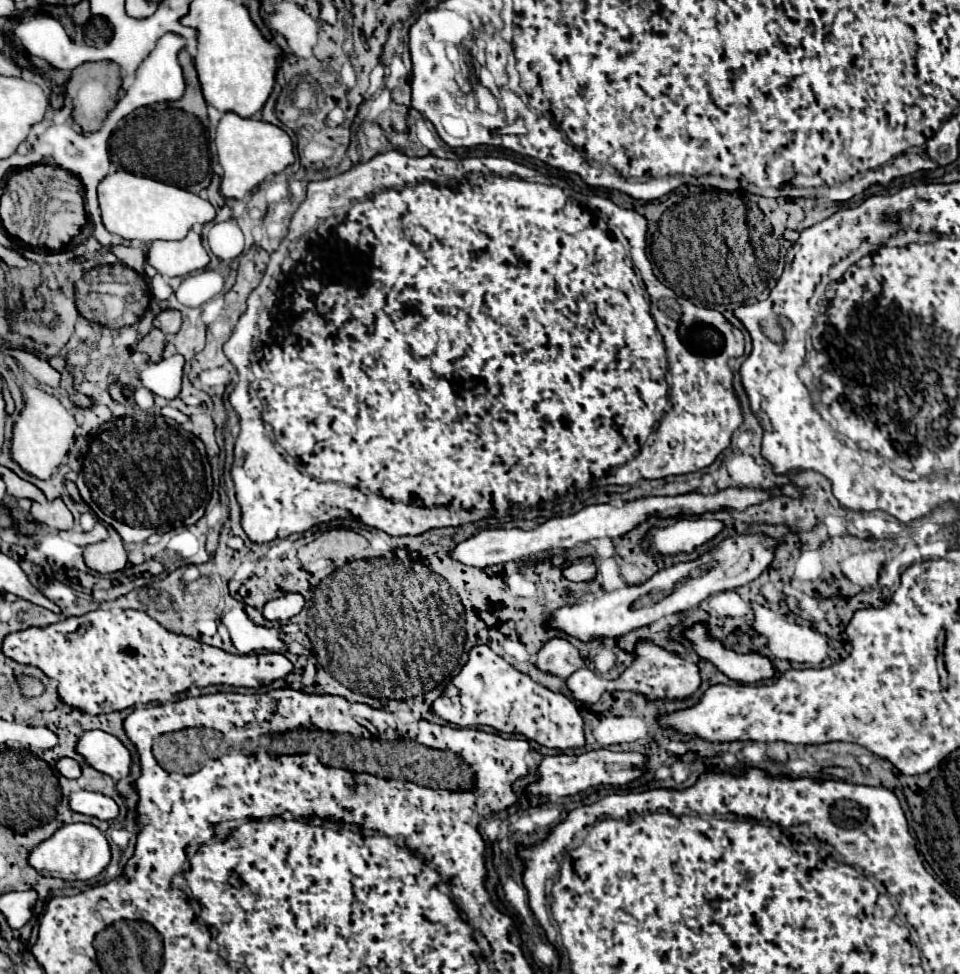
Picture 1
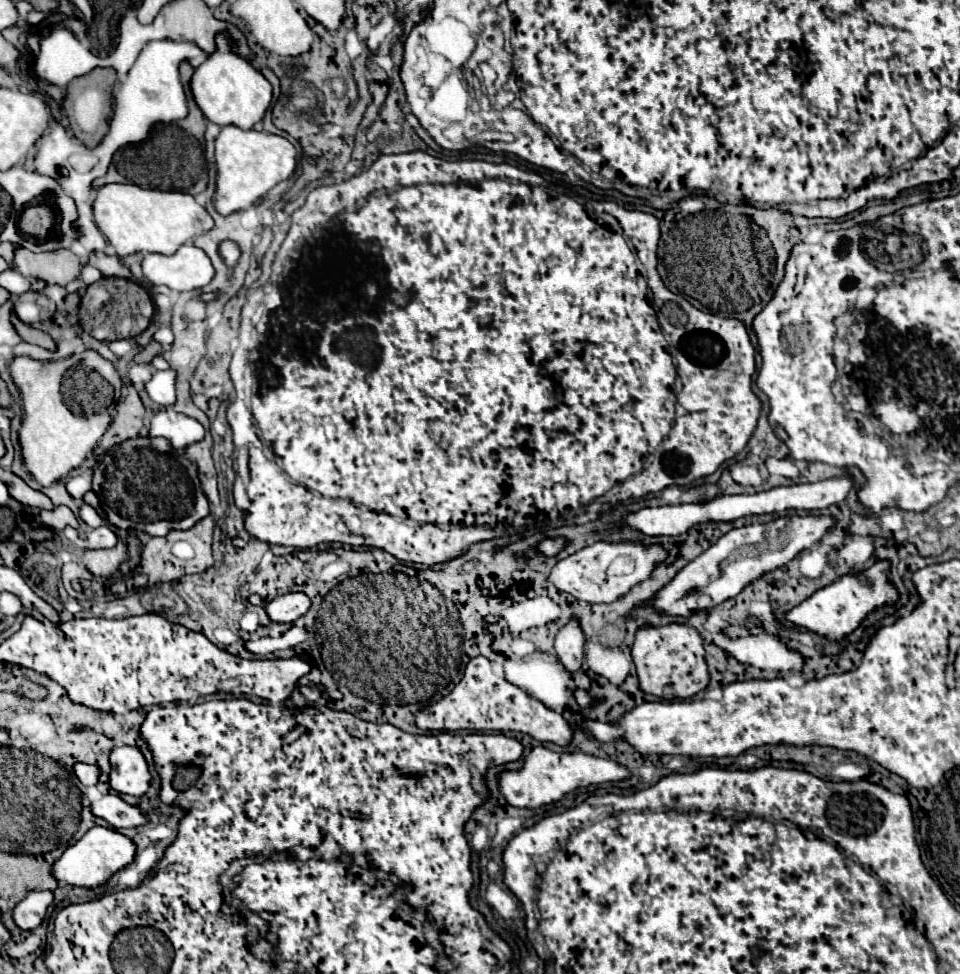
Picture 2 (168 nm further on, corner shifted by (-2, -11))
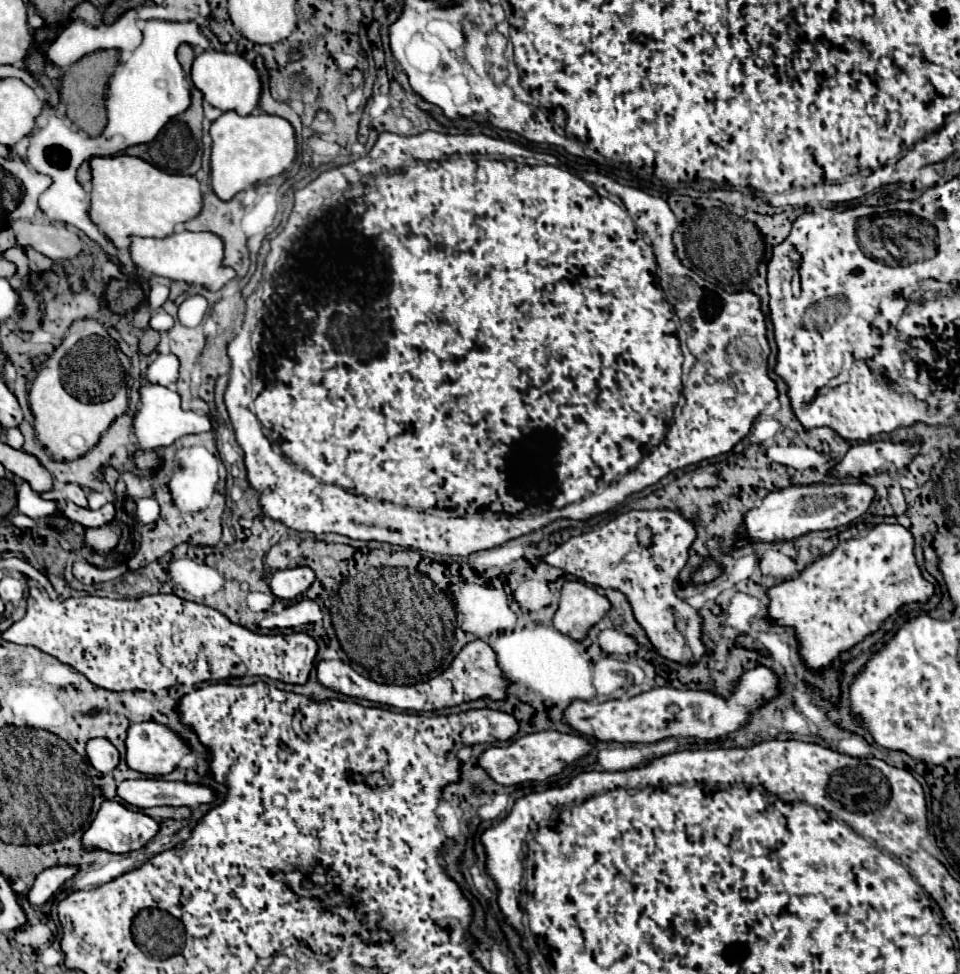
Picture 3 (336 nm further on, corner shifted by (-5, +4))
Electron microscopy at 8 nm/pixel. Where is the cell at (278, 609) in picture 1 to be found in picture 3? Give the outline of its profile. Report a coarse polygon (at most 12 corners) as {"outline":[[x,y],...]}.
{"outline":[[313,569],[273,571],[269,585],[279,599],[295,599],[315,581]]}

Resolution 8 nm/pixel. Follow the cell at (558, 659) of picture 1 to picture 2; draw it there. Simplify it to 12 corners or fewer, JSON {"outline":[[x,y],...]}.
{"outline":[[578,622],[556,634],[554,652],[566,672],[580,670],[584,634]]}

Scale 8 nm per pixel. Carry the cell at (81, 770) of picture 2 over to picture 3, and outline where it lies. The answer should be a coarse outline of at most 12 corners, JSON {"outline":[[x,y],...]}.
{"outline":[[105,737],[87,743],[87,757],[101,773],[119,765],[117,747]]}

